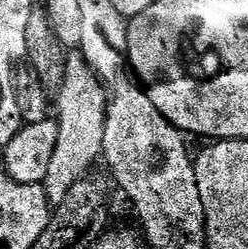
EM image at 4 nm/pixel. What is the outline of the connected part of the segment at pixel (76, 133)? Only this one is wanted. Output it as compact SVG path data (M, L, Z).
M71 52L65 64L65 84L59 89L59 136L53 159L49 162L46 180L43 183L47 201L58 208L68 198L73 187L92 173L91 170L103 157L105 124L107 123L107 91L103 89L82 53Z

